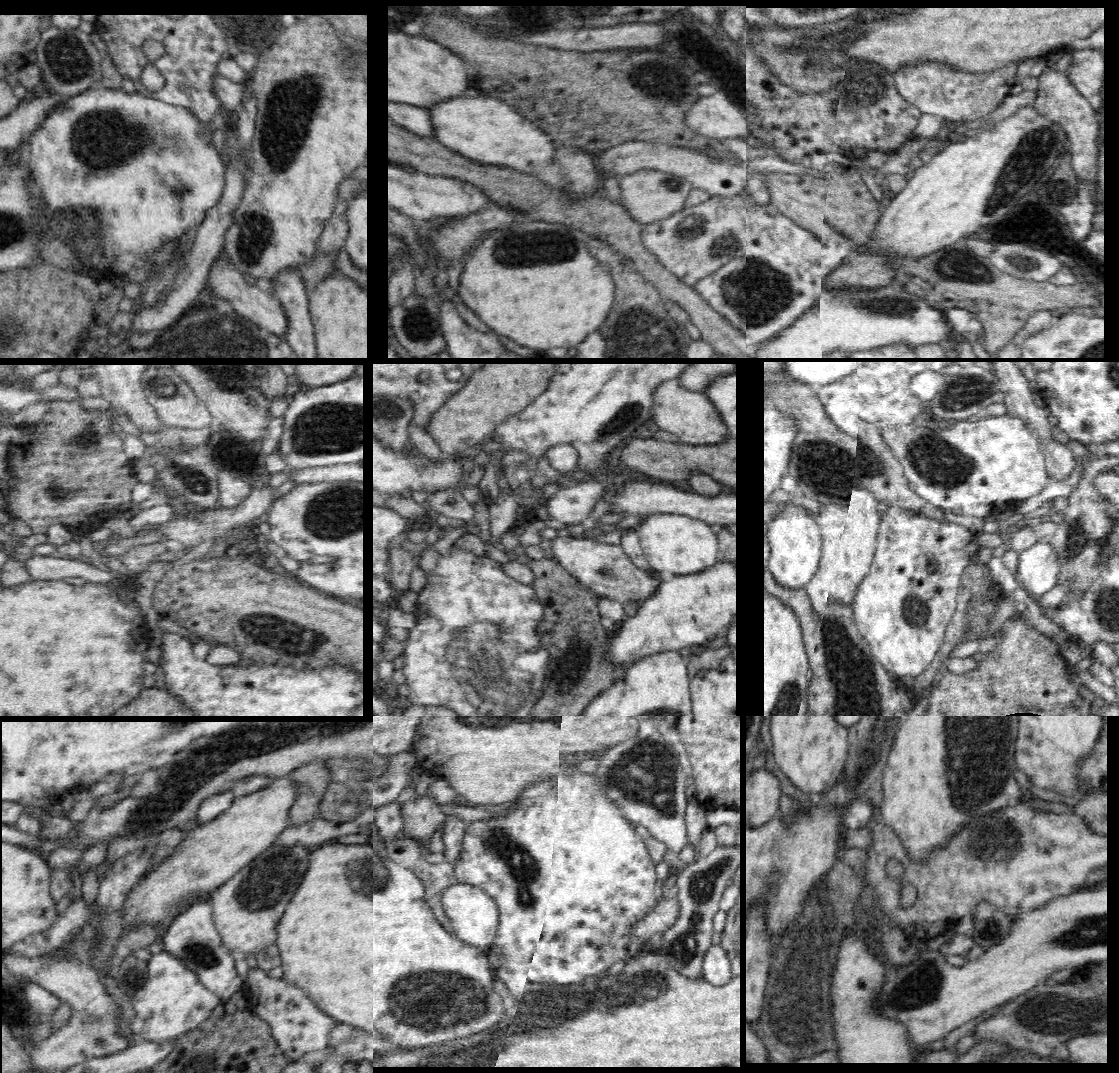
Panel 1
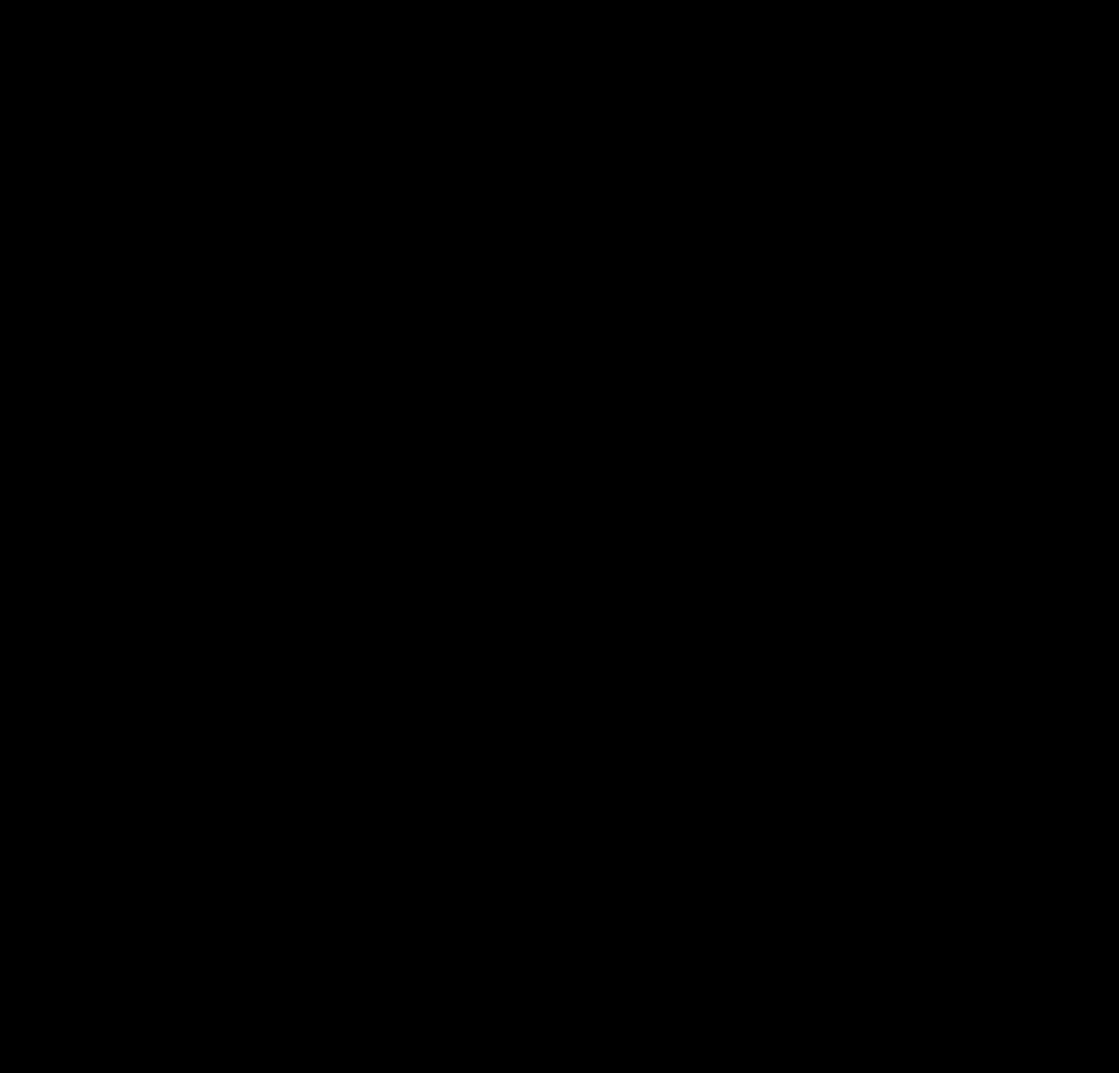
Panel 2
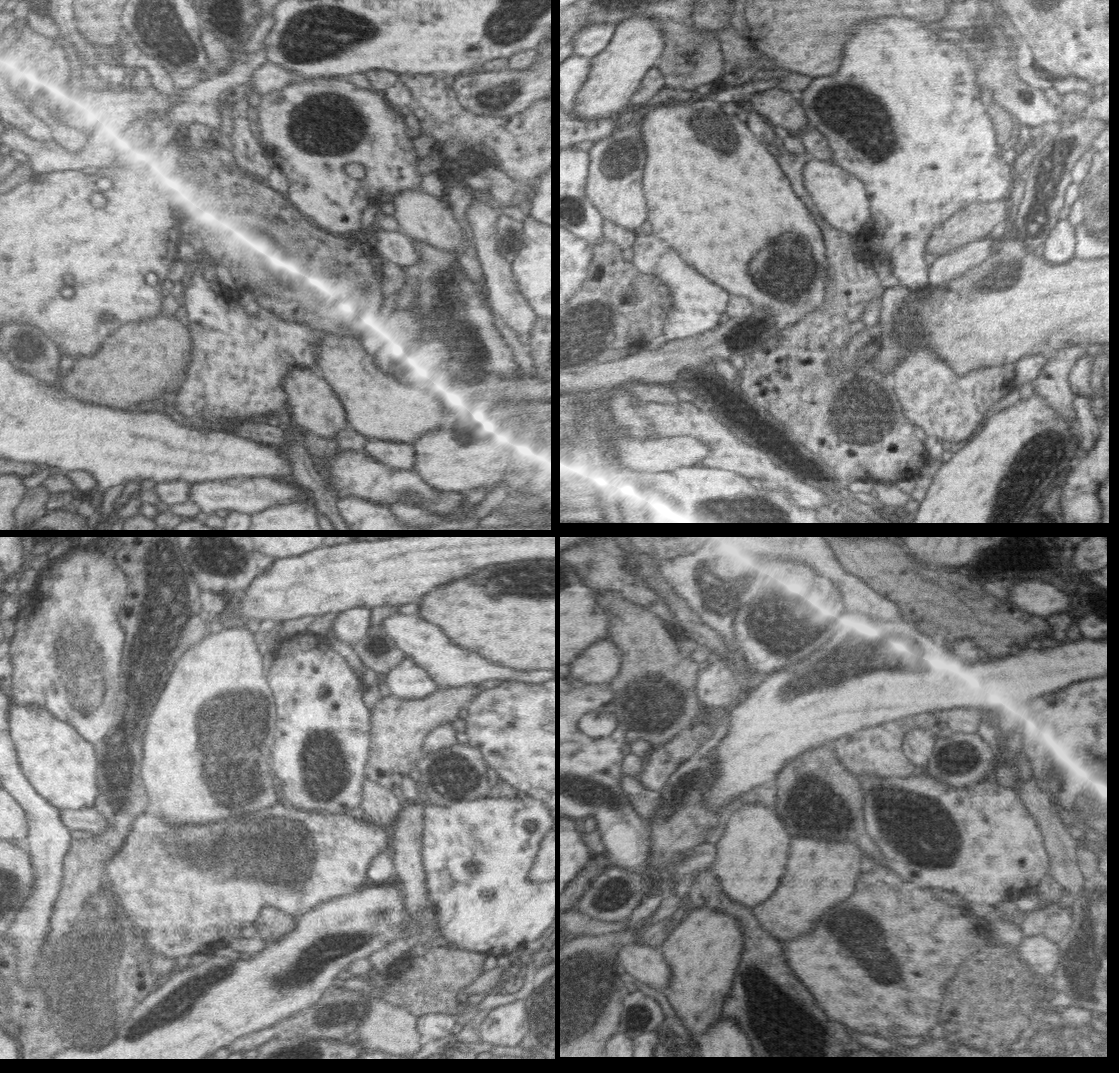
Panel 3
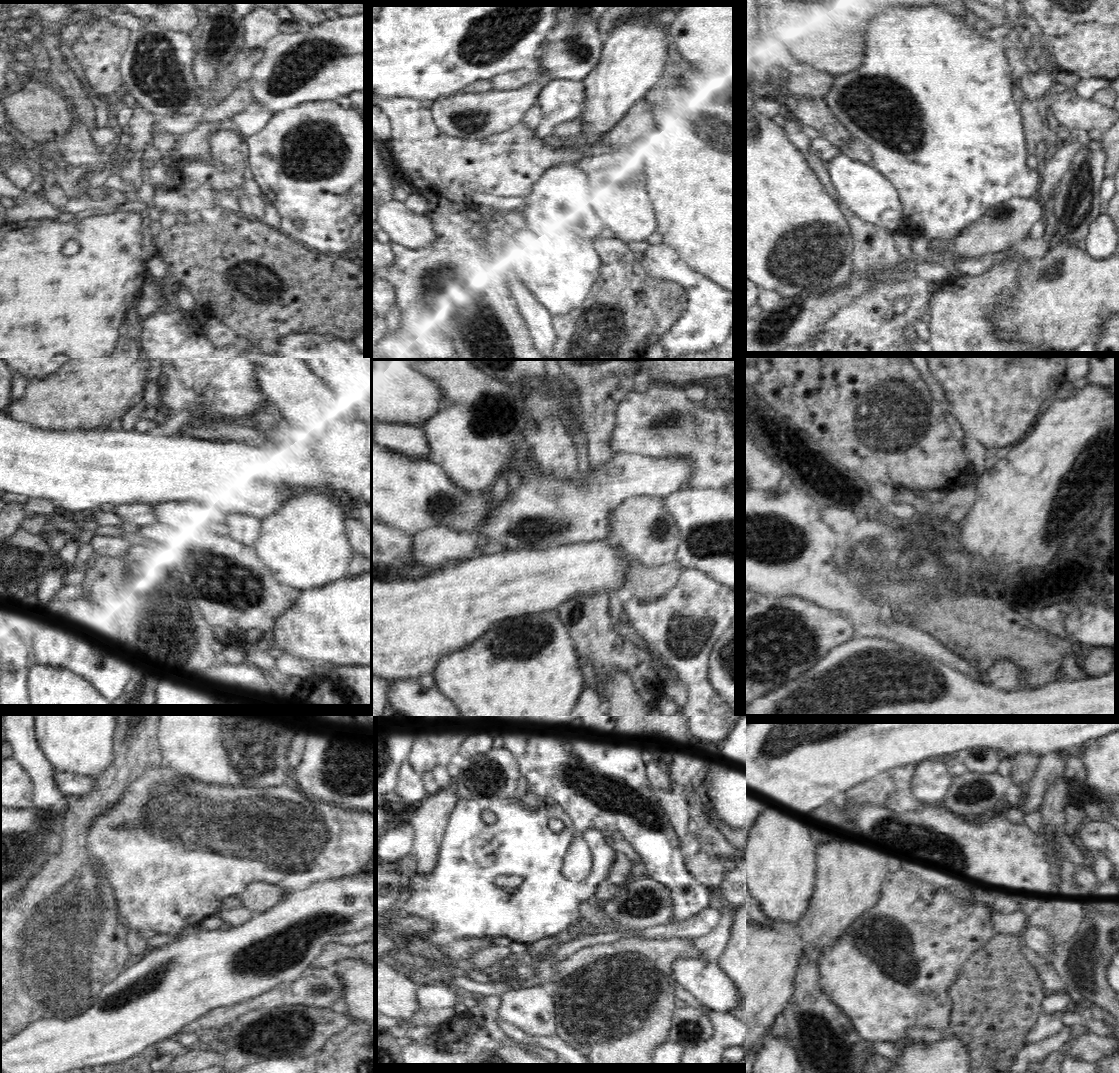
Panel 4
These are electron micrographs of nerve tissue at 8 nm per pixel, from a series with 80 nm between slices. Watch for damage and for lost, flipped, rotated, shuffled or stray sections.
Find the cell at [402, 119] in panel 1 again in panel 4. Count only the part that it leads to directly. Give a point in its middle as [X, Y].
[408, 440]

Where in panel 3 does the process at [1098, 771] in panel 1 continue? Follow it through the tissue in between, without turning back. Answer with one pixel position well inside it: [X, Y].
[399, 725]

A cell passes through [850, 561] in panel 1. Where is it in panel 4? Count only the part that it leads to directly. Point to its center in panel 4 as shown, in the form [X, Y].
[850, 874]

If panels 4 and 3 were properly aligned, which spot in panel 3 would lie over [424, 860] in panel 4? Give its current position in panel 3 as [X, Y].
[410, 879]

